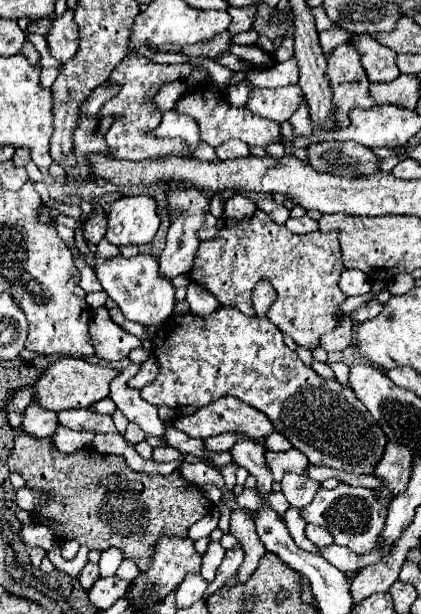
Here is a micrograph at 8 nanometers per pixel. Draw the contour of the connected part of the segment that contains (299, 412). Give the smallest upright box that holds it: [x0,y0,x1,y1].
[140,281,388,475]

